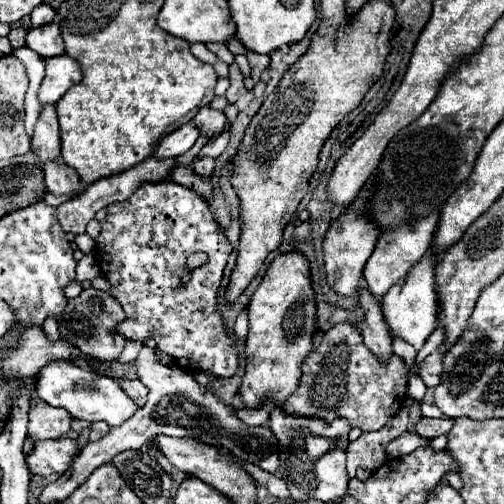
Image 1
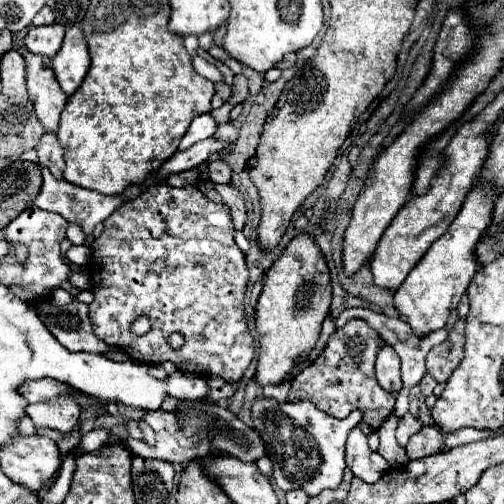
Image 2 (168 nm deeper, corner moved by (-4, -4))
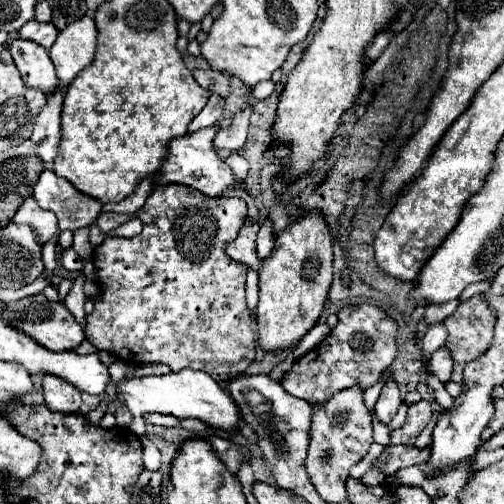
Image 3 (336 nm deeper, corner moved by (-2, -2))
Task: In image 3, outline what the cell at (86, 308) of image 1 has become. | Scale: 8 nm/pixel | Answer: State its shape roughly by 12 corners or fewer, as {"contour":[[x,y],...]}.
{"contour":[[44,294],[10,302],[8,320],[54,352],[74,350],[82,326]]}

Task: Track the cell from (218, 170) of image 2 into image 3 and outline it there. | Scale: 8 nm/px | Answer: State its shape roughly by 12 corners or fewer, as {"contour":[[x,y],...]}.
{"contour":[[230,154],[226,164],[236,180],[244,180],[248,162],[240,154]]}

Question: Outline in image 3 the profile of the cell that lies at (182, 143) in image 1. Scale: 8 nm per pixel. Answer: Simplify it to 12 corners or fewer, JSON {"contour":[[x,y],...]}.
{"contour":[[212,94],[200,114],[188,124],[194,134],[216,124],[222,116],[224,98]]}

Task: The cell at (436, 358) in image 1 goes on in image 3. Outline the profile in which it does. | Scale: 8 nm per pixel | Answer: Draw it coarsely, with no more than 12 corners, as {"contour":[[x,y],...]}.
{"contour":[[472,296],[442,322],[444,348],[466,364],[492,342],[496,316]]}

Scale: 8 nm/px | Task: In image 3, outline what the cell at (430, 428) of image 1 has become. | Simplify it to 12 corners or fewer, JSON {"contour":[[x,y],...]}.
{"contour":[[390,446],[376,460],[388,476],[424,466],[430,446]]}

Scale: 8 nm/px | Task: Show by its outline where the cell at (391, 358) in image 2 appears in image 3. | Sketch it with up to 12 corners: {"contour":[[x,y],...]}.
{"contour":[[392,376],[374,412],[388,424],[402,404],[400,384]]}

